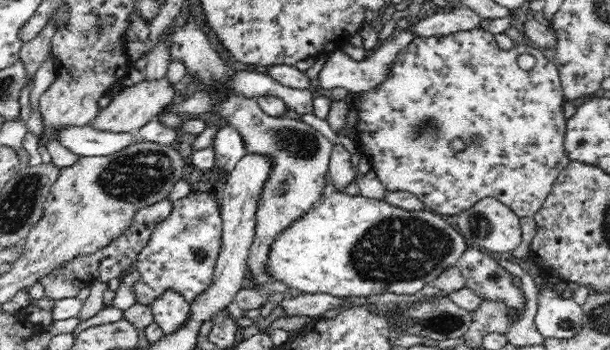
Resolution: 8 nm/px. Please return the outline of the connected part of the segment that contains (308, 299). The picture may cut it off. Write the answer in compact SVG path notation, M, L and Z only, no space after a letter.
M314 293L304 294L281 301L283 310L288 315L307 315L310 318L326 313L328 309L338 308L342 311L344 300L330 294Z

